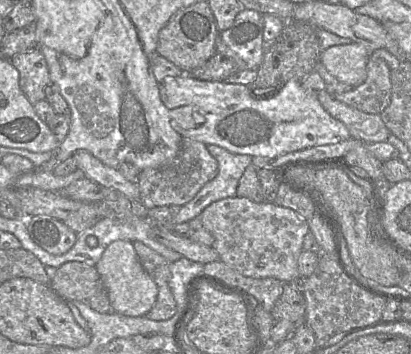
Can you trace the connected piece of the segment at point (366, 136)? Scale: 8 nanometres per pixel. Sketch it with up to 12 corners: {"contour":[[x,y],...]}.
{"contour":[[325,89],[318,99],[343,122],[352,138],[387,141],[390,130],[380,114],[371,114],[333,98]]}

